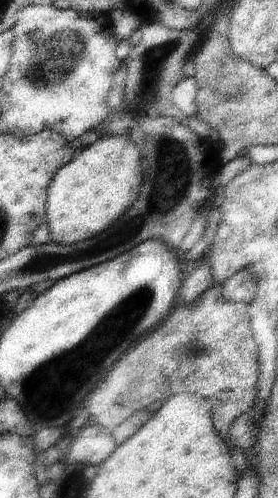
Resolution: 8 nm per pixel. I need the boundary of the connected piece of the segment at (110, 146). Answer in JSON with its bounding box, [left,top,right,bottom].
[46,135,144,245]

